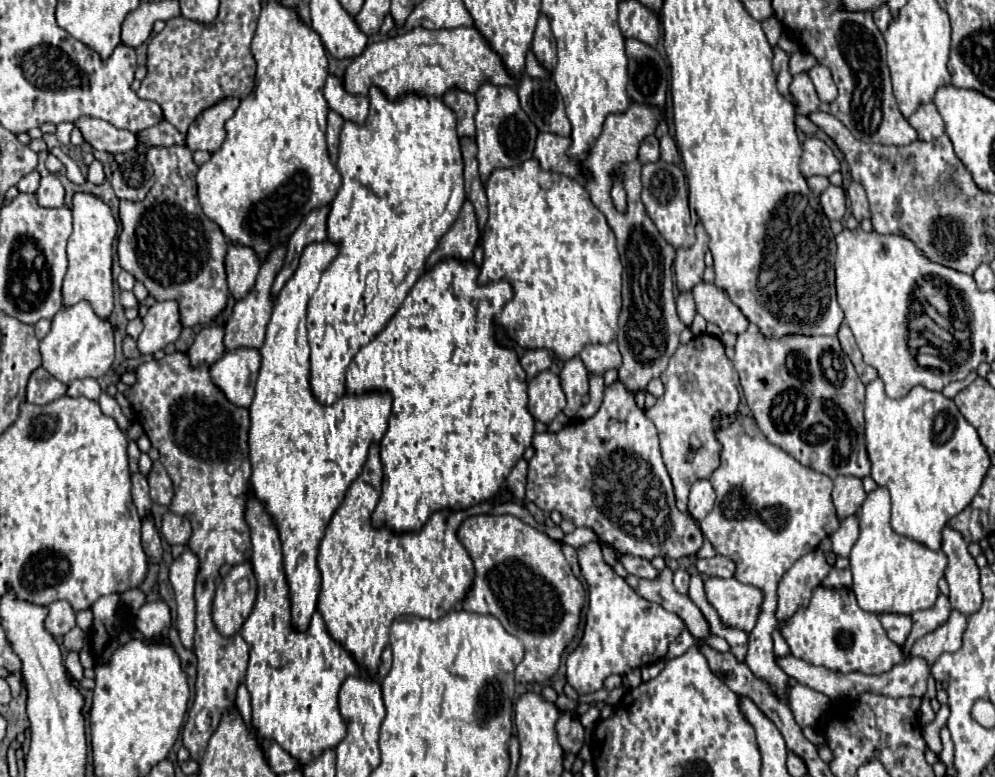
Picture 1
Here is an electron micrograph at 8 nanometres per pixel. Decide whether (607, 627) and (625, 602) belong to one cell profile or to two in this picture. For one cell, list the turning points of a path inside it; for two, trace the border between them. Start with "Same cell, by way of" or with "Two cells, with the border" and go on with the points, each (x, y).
Same cell, by way of (616, 615)

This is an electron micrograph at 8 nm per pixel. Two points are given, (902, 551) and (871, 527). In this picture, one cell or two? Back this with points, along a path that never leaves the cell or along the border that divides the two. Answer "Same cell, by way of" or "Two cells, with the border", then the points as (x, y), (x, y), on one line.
Same cell, by way of (881, 545)

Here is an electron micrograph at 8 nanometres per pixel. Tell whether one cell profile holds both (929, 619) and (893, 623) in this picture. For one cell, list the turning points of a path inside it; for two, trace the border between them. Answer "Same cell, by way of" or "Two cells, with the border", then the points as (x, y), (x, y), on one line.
Two cells, with the border (903, 647), (903, 645), (906, 643), (906, 640), (908, 639), (908, 636), (910, 635), (913, 626), (913, 620), (911, 615)

